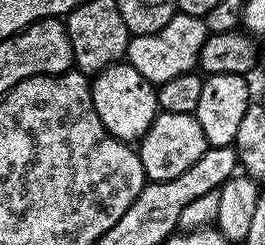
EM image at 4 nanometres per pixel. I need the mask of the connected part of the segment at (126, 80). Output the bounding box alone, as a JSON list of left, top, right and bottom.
[90,62,159,144]

